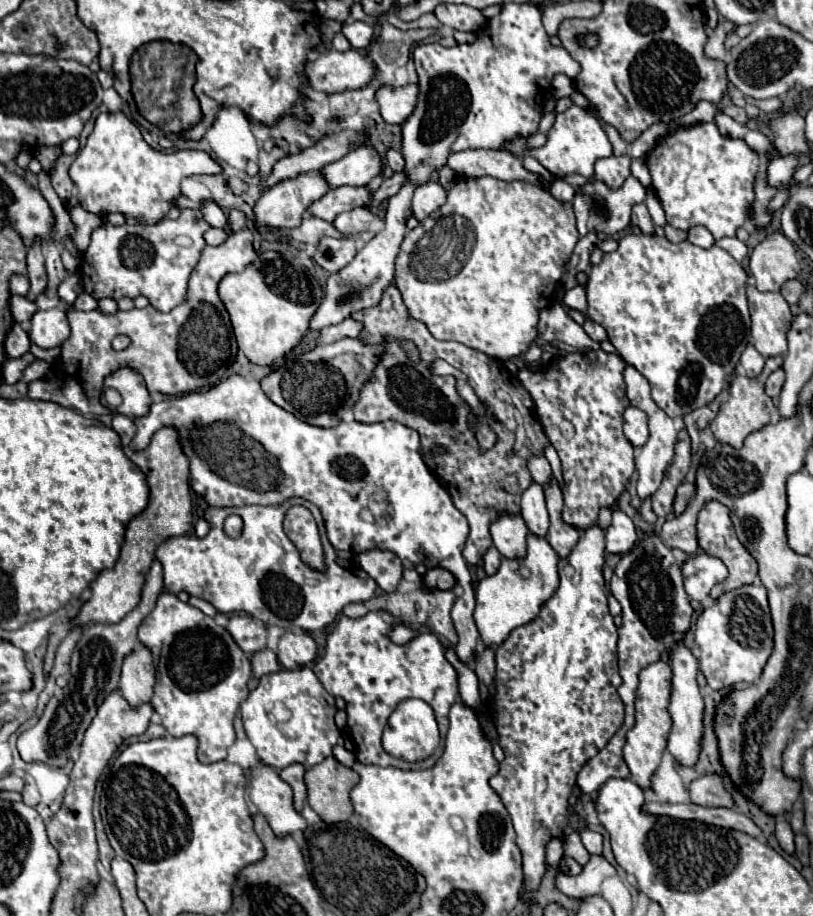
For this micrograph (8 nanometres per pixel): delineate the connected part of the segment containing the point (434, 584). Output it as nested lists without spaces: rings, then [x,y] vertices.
[[[431,568],[423,576],[423,584],[433,590],[451,590],[455,586],[455,578],[443,568]]]

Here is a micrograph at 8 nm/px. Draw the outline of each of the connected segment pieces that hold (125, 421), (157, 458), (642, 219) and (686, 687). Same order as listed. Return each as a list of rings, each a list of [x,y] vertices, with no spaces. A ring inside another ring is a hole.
[[[115,414],[113,416],[113,430],[121,436],[123,448],[127,448],[129,442],[131,442],[131,438],[135,436],[135,424],[133,424],[133,420],[127,418],[127,416],[123,416],[123,414]]]
[[[161,428],[153,434],[151,444],[145,450],[131,452],[131,462],[141,468],[147,476],[149,484],[149,504],[137,514],[125,532],[125,544],[121,548],[121,556],[113,568],[103,570],[97,580],[91,584],[91,600],[87,600],[79,614],[71,620],[73,628],[89,626],[89,624],[117,624],[125,614],[129,614],[141,600],[141,588],[145,582],[145,574],[155,558],[157,544],[167,538],[183,536],[193,530],[193,514],[191,514],[191,490],[189,490],[189,460],[181,452],[177,432],[173,428]]]
[[[645,202],[633,206],[631,222],[637,224],[637,226],[641,228],[641,232],[645,232],[645,234],[653,234],[653,220],[651,220],[651,216],[649,216],[649,210],[647,210]]]
[[[679,642],[671,650],[669,658],[671,658],[671,670],[673,670],[673,690],[671,690],[671,702],[669,702],[669,714],[673,720],[673,728],[669,732],[667,750],[673,754],[675,762],[679,762],[683,766],[693,766],[699,756],[699,740],[703,734],[703,698],[701,698],[699,686],[695,682],[695,674],[699,670],[697,658],[683,642]]]

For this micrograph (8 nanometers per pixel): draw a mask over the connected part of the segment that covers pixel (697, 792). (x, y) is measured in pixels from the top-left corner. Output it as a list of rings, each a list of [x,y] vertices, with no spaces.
[[[717,774],[701,776],[689,786],[691,802],[709,808],[733,808],[733,798],[725,792],[723,782]]]

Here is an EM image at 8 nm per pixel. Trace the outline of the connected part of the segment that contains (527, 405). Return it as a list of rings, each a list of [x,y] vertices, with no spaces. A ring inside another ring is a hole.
[[[391,284],[377,306],[365,308],[351,314],[353,320],[363,324],[361,342],[365,344],[381,344],[385,342],[385,350],[379,354],[379,362],[373,370],[373,376],[361,388],[359,400],[355,404],[355,420],[359,422],[383,422],[383,420],[397,420],[409,428],[415,428],[421,436],[423,446],[423,460],[427,468],[435,474],[435,478],[445,486],[453,504],[467,516],[469,520],[469,538],[463,550],[463,558],[469,564],[481,564],[485,550],[491,546],[489,524],[501,510],[517,512],[523,490],[531,484],[531,474],[527,468],[527,460],[535,454],[543,454],[545,446],[549,444],[543,426],[537,422],[533,400],[529,392],[521,386],[521,382],[509,374],[497,358],[491,358],[479,350],[467,348],[459,342],[441,342],[431,336],[423,322],[415,322],[407,318],[407,308],[401,300],[401,292]],[[403,340],[415,344],[419,352],[419,362],[409,360],[403,352]],[[433,360],[447,360],[451,366],[457,366],[473,386],[475,394],[479,396],[481,404],[487,408],[485,414],[489,416],[489,426],[497,434],[497,442],[491,450],[483,450],[475,438],[475,430],[471,428],[471,410],[467,402],[457,394],[457,380],[453,376],[435,376],[429,366]],[[495,390],[505,390],[511,394],[515,408],[525,416],[525,430],[527,438],[523,448],[513,456],[507,458],[515,442],[515,418],[513,408],[495,398]],[[513,434],[513,440],[511,440]],[[437,446],[443,448],[443,454],[435,452]]]

